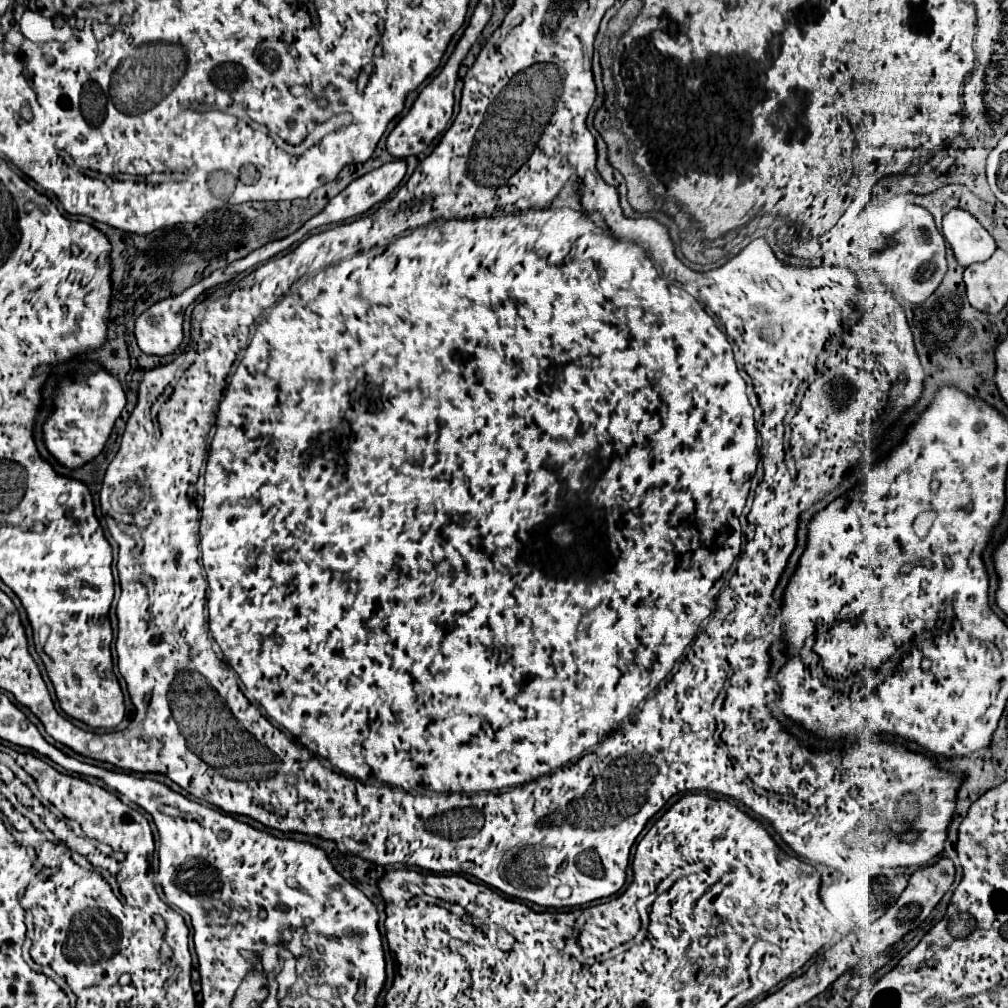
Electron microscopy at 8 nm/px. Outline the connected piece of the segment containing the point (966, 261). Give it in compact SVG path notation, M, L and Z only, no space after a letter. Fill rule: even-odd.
M952 208L942 220L942 236L952 246L958 264L970 266L992 256L996 242L990 232L964 208Z

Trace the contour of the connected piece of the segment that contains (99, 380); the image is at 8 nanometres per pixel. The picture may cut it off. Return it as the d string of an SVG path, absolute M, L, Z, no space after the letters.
M86 364L80 368L80 374L82 378L58 388L58 396L54 400L56 410L44 424L44 440L48 450L68 468L78 468L102 452L114 422L126 404L118 378L110 376L100 366Z

